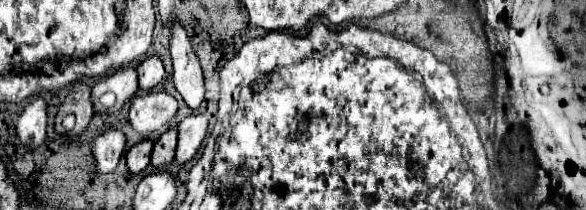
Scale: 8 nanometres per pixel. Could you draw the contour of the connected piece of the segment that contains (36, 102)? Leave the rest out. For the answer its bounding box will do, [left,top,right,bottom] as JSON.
[16,98,46,148]

